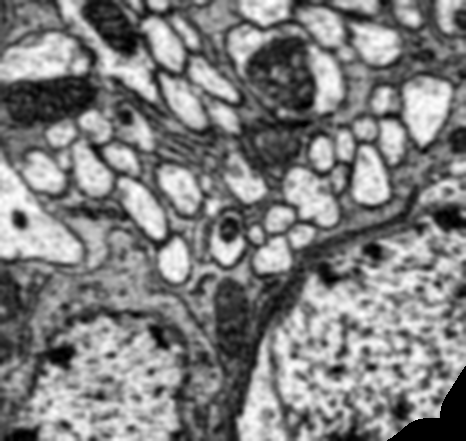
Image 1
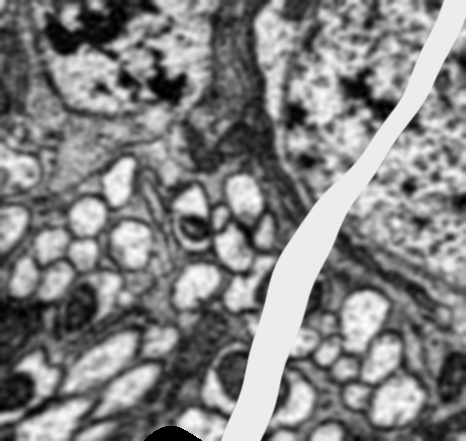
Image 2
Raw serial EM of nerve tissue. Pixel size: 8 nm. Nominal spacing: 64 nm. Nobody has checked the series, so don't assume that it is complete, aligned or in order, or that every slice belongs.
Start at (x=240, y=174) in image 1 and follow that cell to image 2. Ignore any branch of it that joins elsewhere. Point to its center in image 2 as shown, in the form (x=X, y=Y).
(x=196, y=284)

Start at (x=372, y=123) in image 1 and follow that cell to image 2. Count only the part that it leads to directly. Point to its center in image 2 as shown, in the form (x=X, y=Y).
(x=346, y=368)

